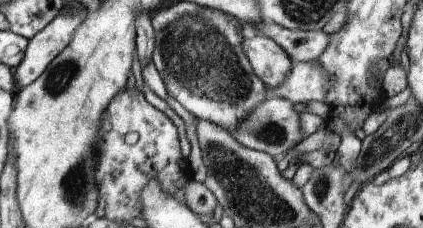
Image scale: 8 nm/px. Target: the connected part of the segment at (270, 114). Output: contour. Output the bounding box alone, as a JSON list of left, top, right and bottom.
[230,95,303,157]

